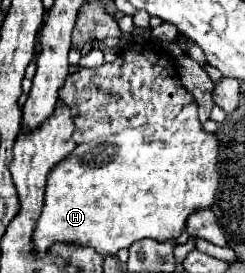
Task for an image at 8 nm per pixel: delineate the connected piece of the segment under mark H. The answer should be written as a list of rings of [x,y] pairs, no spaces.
[[[187,105],[175,119],[171,127],[161,125],[141,125],[135,129],[125,129],[119,135],[107,137],[103,143],[85,143],[53,167],[47,181],[43,213],[37,221],[33,233],[35,249],[45,255],[53,241],[89,245],[101,255],[115,255],[119,249],[131,247],[133,241],[151,237],[155,241],[173,241],[179,237],[187,225],[187,217],[199,209],[209,209],[217,197],[219,187],[219,137],[207,133],[197,119],[197,105]]]

